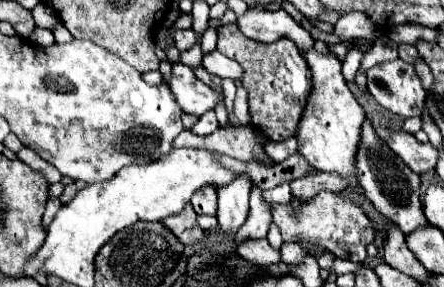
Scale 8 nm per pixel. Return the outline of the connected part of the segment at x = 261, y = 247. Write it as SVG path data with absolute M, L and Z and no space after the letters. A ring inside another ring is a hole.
M243 239L235 243L235 253L243 255L243 259L251 259L253 263L279 263L281 255L275 251L267 239Z

